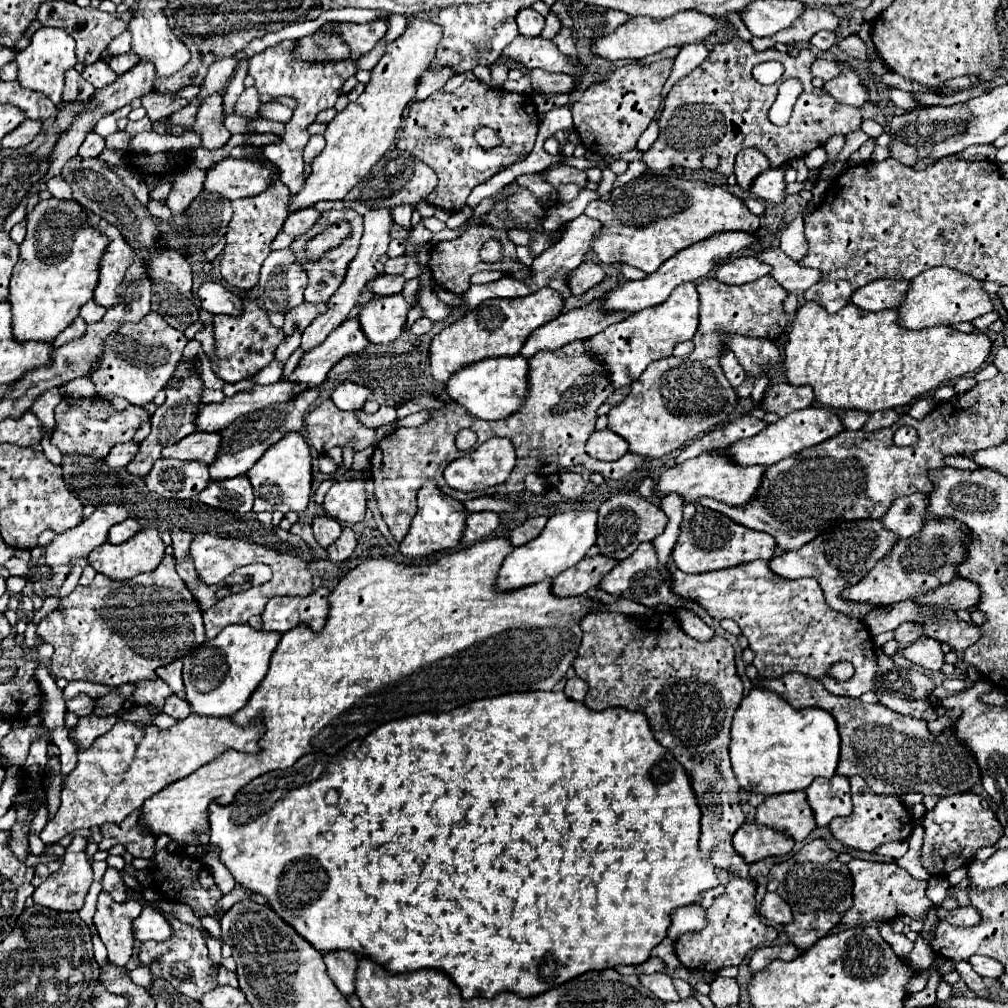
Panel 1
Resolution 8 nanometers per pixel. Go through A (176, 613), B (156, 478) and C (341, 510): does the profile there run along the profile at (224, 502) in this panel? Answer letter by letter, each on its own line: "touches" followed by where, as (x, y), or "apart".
A: apart
B: touches (202, 489)
C: apart

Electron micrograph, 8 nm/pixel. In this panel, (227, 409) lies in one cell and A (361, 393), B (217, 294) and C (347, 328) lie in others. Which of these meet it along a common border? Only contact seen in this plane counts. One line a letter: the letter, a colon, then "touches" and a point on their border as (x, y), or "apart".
A: apart
B: apart
C: touches (289, 382)

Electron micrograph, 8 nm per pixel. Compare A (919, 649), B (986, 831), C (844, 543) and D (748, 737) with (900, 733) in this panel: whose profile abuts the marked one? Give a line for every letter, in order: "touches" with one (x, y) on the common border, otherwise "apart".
A: apart
B: touches (955, 793)
C: apart
D: touches (811, 707)

